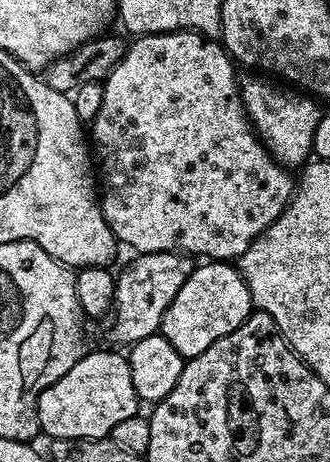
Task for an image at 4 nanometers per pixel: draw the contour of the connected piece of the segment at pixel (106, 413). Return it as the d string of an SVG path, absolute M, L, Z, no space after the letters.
M91 349L80 361L72 364L72 368L68 368L68 372L64 372L64 376L60 376L60 380L56 380L56 384L52 384L48 388L44 388L38 394L38 428L43 435L47 434L47 439L55 438L104 438L110 435L112 428L116 428L116 424L121 424L122 421L128 420L128 416L139 413L140 399L136 388L132 388L132 372L130 371L130 363L127 355L113 354L110 350L94 350Z

